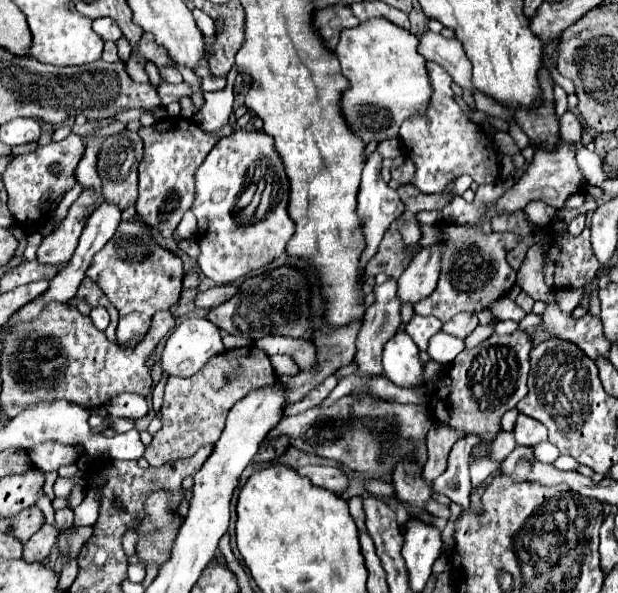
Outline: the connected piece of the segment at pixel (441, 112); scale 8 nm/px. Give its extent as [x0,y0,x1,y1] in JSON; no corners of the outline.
[400,62,500,194]

